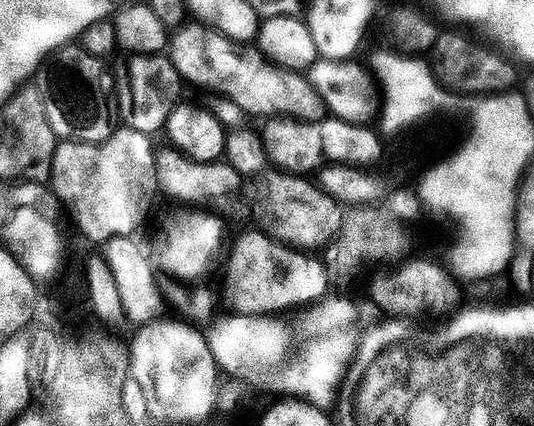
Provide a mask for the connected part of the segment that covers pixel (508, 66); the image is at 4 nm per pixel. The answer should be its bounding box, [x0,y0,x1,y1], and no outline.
[430,32,518,95]

